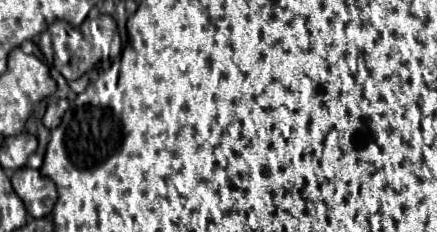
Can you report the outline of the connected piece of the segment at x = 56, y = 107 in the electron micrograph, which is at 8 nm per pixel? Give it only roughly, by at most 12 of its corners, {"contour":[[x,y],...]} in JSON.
{"contour":[[69,103],[49,105],[42,119],[50,130],[59,126]]}

